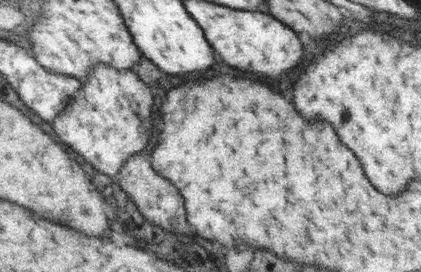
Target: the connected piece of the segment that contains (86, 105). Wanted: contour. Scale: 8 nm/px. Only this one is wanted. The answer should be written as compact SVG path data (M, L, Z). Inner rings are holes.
M96 64L90 80L74 96L72 104L52 125L64 143L84 157L98 171L118 181L130 157L141 154L154 133L154 93L136 69L120 70L110 64Z

